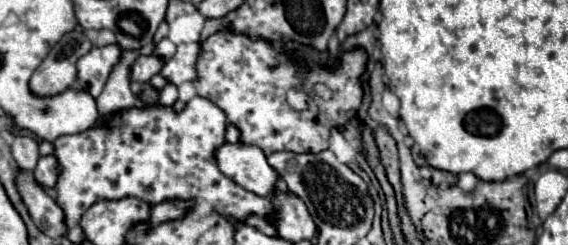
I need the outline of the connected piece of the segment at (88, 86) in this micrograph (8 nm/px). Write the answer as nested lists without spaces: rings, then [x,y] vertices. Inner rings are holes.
[[[118,45],[92,47],[92,51],[78,59],[78,83],[92,97],[98,97],[108,81],[112,67],[118,63],[122,49]]]

